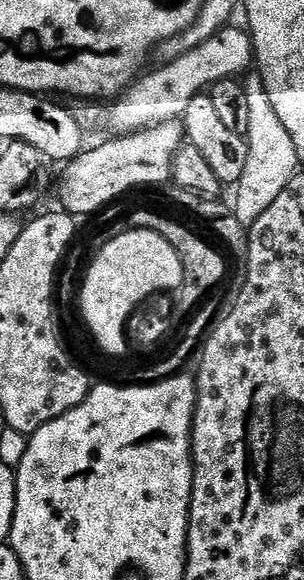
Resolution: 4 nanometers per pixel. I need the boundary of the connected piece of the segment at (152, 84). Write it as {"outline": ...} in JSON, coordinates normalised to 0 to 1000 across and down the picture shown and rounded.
{"outline":[[[753,45],[717,52],[717,59],[704,59],[704,66],[691,66],[678,72],[664,72],[664,79],[638,79],[638,86],[599,93],[586,102],[553,103],[539,107],[530,117],[507,119],[500,126],[490,122],[484,128],[464,129],[438,143],[434,150],[365,181],[362,217],[368,210],[375,224],[368,228],[382,231],[431,231],[467,228],[480,221],[503,221],[507,216],[530,214],[549,207],[592,207],[602,202],[612,183],[625,183],[625,176],[641,166],[655,166],[674,155],[694,153],[701,145],[724,145],[753,134],[799,133],[819,122],[813,117],[826,119],[836,110],[829,64],[816,60],[799,47],[776,47]]]}

